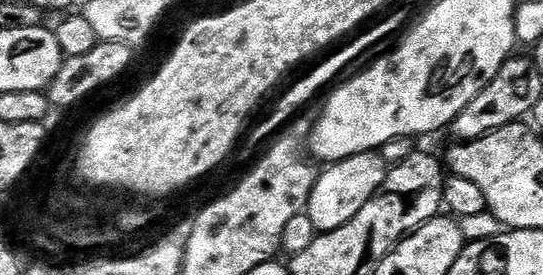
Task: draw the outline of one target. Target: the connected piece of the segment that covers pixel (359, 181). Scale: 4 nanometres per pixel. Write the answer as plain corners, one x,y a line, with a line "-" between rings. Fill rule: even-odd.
379,151
354,154
345,160
338,160
327,165
328,168
317,175
314,190
308,199
306,209
310,222
314,222
317,233
338,230
338,226
346,226
370,198
374,198
384,185
388,176
389,164
380,156

